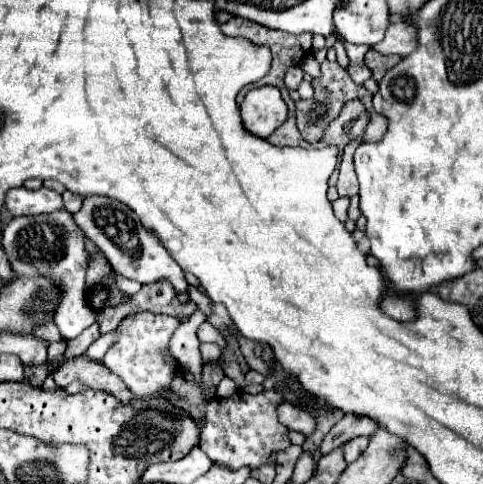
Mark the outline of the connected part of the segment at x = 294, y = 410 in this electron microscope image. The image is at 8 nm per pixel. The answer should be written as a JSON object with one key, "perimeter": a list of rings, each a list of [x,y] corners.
{"perimeter":[[[282,402],[278,406],[278,418],[288,430],[302,432],[304,436],[312,436],[316,430],[316,420],[308,410],[302,410],[300,406],[290,406],[290,402]]]}

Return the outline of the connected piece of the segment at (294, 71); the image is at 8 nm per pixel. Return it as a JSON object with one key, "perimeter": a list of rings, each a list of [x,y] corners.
{"perimeter":[[[290,68],[288,72],[286,72],[286,78],[284,78],[284,84],[286,84],[286,88],[288,90],[298,90],[298,86],[300,86],[300,82],[302,82],[302,76],[304,76],[304,72],[302,72],[302,68]]]}

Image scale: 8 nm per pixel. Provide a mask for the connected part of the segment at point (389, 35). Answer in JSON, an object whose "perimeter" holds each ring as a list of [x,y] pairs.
{"perimeter":[[[394,16],[390,18],[390,26],[386,30],[384,40],[372,46],[372,50],[380,54],[398,54],[398,56],[412,54],[416,48],[418,48],[418,30],[414,30],[410,22]]]}

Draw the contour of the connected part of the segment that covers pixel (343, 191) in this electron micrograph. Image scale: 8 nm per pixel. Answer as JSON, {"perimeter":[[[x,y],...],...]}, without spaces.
{"perimeter":[[[358,139],[350,140],[348,146],[344,148],[344,156],[342,156],[342,162],[340,162],[340,178],[338,178],[338,194],[340,196],[356,196],[358,194],[358,180],[356,180],[356,174],[354,174],[354,150],[358,148],[360,141]]]}

